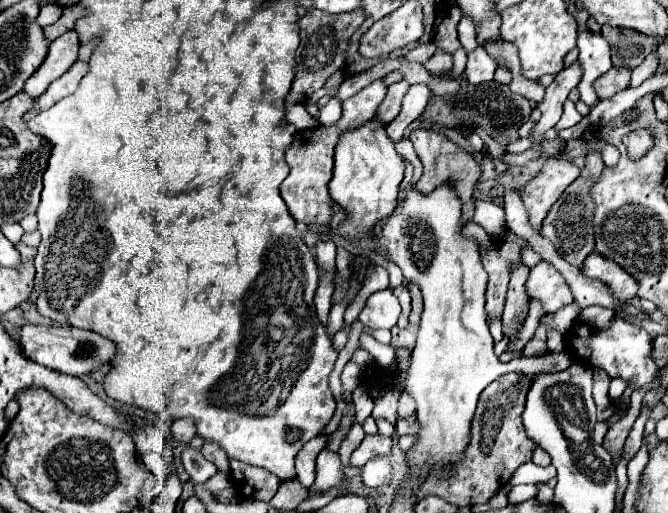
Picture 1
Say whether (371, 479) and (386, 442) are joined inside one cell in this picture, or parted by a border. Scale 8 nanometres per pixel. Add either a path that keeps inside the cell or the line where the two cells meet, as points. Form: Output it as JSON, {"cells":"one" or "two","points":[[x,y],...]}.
{"cells":"two","points":[[362,468],[366,463],[368,463],[368,461],[370,461],[370,459],[381,458],[381,456],[390,456]]}

